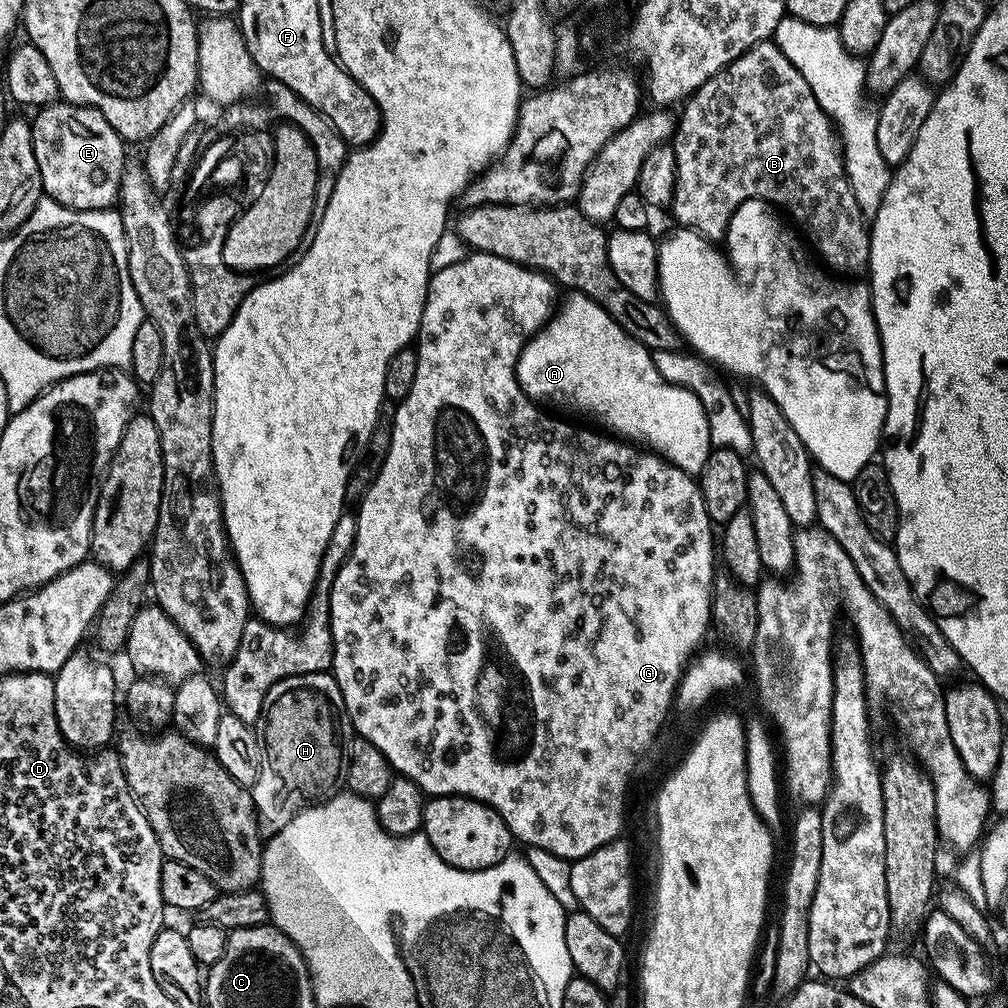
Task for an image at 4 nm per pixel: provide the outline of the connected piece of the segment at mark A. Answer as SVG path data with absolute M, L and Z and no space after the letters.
M575 290L569 291L567 295L565 300L563 297L559 301L548 323L535 336L531 336L520 351L516 377L522 391L537 406L587 422L625 442L647 446L684 472L699 474L713 449L706 410L700 399L689 388L662 378L660 368L654 366L650 349L626 334L626 330L622 330L622 326L618 326L618 322L614 322L614 318L610 318L602 306L598 306L598 302Z

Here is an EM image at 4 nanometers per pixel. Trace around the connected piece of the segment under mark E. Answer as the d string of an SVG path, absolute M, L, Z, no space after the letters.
M57 102L55 104L45 104L43 108L35 113L36 117L31 117L32 137L34 138L34 158L38 158L38 170L42 174L42 186L44 187L44 196L47 199L58 202L67 208L74 210L102 210L103 208L112 208L120 198L120 183L124 180L126 165L124 165L124 147L125 141L106 122L104 115L97 108L87 108L85 104L69 104L67 102Z

